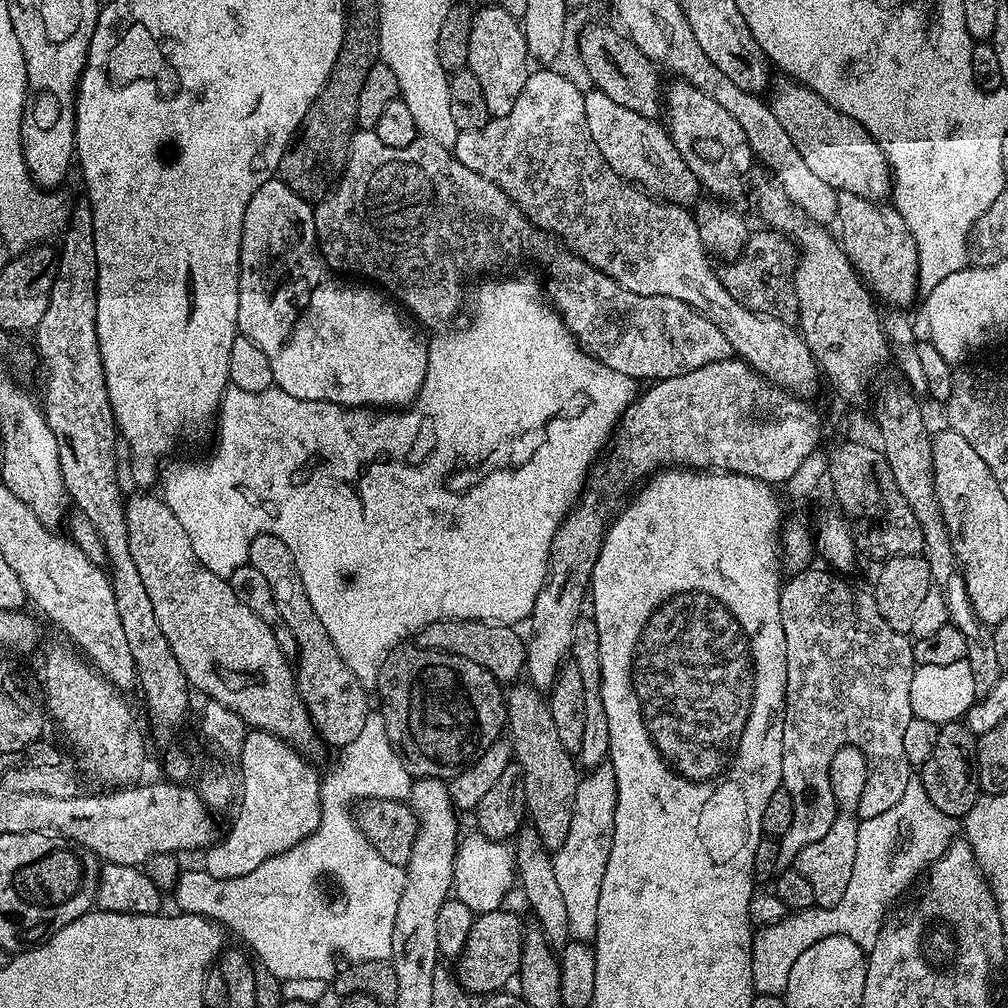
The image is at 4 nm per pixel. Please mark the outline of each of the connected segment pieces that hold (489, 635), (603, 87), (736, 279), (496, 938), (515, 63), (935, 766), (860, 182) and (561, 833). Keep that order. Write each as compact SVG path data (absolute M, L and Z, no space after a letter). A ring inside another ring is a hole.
M435 620L420 629L418 644L421 648L433 648L435 652L453 652L456 656L478 662L501 685L508 686L525 675L528 649L525 637L519 636L515 627L506 624L487 624L481 620Z
M588 24L580 32L580 64L588 75L593 89L618 106L642 114L642 118L656 120L662 112L662 84L660 88L661 69L638 46L628 39L623 31L615 32L604 24ZM660 71L660 72L659 72Z
M775 230L753 231L748 237L742 254L736 260L729 260L719 273L722 286L730 290L730 298L737 300L742 306L754 310L758 314L770 314L770 318L784 320L787 324L795 325L800 318L798 298L794 290L794 270L798 253L795 244L788 237Z
M504 911L482 912L472 921L464 953L458 958L460 964L458 979L460 985L470 994L499 992L507 985L504 984L507 980L517 979L522 962L522 942L526 924L523 924L514 913Z
M498 6L477 11L470 26L470 58L467 71L478 78L482 85L482 95L486 97L486 110L489 117L510 114L514 102L522 94L522 86L526 86L526 78L530 71L528 43L524 37L521 21L515 16L506 14Z
M967 723L941 724L938 742L934 742L934 751L919 769L918 775L922 786L926 786L926 794L930 794L930 802L934 802L934 806L938 806L942 814L963 818L982 794L976 773L977 739L968 729Z
M791 78L780 79L784 80L778 81L777 84L775 81L771 85L770 107L774 118L778 118L778 122L782 122L782 130L786 130L786 134L790 134L790 142L794 142L798 154L802 154L806 167L837 192L858 194L858 198L877 202L887 201L892 194L892 165L888 163L886 154L882 150L882 146L878 146L876 139L861 124L854 122L854 118L850 118L834 106L830 106L830 102L826 102L826 98L822 98L814 90L801 86Z
M529 682L513 683L506 692L506 707L506 728L510 733L514 760L524 771L530 824L538 830L544 847L549 853L555 854L566 842L566 834L570 834L570 818L574 814L578 783L578 764L573 753L562 746L562 738L558 738L552 711L548 709L548 700L543 691Z

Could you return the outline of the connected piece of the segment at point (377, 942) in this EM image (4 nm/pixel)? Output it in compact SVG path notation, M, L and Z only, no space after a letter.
M369 714L366 718L366 726L362 726L362 730L358 733L358 738L354 738L354 742L350 742L345 748L339 749L337 756L340 757L337 758L336 765L328 773L323 773L320 782L321 820L316 832L310 834L302 842L295 844L290 850L286 850L277 856L266 858L266 862L262 862L262 866L258 866L255 870L250 870L250 874L242 874L242 878L222 878L219 880L218 878L214 878L214 874L203 870L197 870L197 872L184 870L181 871L174 889L177 909L180 912L204 916L208 920L215 920L217 924L223 926L229 933L237 932L249 944L247 947L250 949L251 955L258 961L259 967L263 971L265 968L272 975L269 977L275 978L280 982L285 982L284 980L326 980L326 982L332 982L336 975L350 964L366 962L367 960L387 961L392 954L394 918L398 914L398 902L404 889L405 869L401 865L386 862L386 858L382 858L382 854L378 854L378 850L374 850L374 846L370 846L370 842L364 837L358 825L356 825L354 805L361 800L379 800L382 793L407 793L410 788L410 779L408 780L410 769L404 757L400 755L396 745L392 743L392 739L388 737L386 722L383 715L380 714Z

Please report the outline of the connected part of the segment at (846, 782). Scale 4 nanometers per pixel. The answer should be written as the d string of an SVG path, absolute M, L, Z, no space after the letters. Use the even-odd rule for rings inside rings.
M847 744L845 748L839 748L830 758L828 777L832 783L832 792L838 798L842 798L843 810L837 811L834 818L834 826L826 830L826 838L818 842L810 842L806 850L796 855L794 870L810 882L814 889L815 907L833 908L842 902L842 894L846 894L846 885L850 882L850 874L854 871L854 854L858 847L858 826L860 820L857 809L860 806L860 795L864 789L864 783L868 777L868 763L860 750ZM844 808L848 812L844 812Z

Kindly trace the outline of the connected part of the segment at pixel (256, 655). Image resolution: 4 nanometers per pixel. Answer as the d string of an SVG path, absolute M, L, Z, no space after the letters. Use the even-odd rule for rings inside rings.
M129 495L124 513L126 534L130 538L130 558L146 586L146 594L150 594L158 626L162 634L166 634L166 642L170 642L170 650L174 650L174 657L189 687L232 710L243 719L247 727L272 733L301 755L315 758L322 749L320 734L301 700L295 669L289 657L282 654L272 624L250 610L250 606L246 606L246 602L234 594L225 577L214 574L214 570L206 570L206 566L198 562L198 554L194 554L194 546L190 546L190 537L186 535L182 522L174 518L174 510L170 510L170 506L166 506L159 495Z

